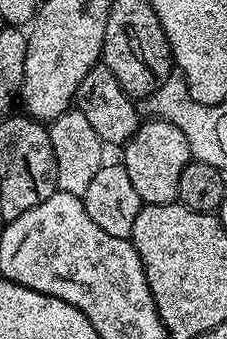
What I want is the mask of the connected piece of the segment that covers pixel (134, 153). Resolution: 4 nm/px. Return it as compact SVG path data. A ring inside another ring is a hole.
M150 117L139 122L138 131L121 148L120 162L126 168L143 204L172 203L178 198L180 173L192 161L188 137L166 119Z

